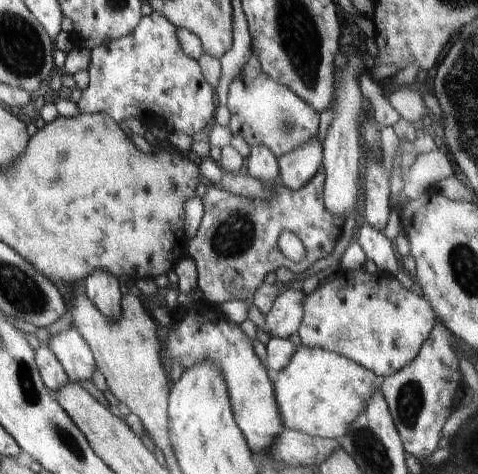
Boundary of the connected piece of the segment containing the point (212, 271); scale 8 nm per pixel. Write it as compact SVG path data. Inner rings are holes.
M321 166L318 172L301 189L290 190L282 183L276 182L264 188L271 191L267 198L249 198L238 196L220 189L220 185L206 185L206 195L201 199L204 209L200 228L194 238L186 242L186 251L197 268L197 285L202 291L203 299L214 305L220 305L229 300L241 300L251 303L258 287L264 282L268 273L284 267L293 275L302 274L318 260L331 255L337 242L343 235L345 217L333 214L324 204L325 170ZM282 231L294 233L306 251L302 263L293 263L282 255L278 248L278 239Z

